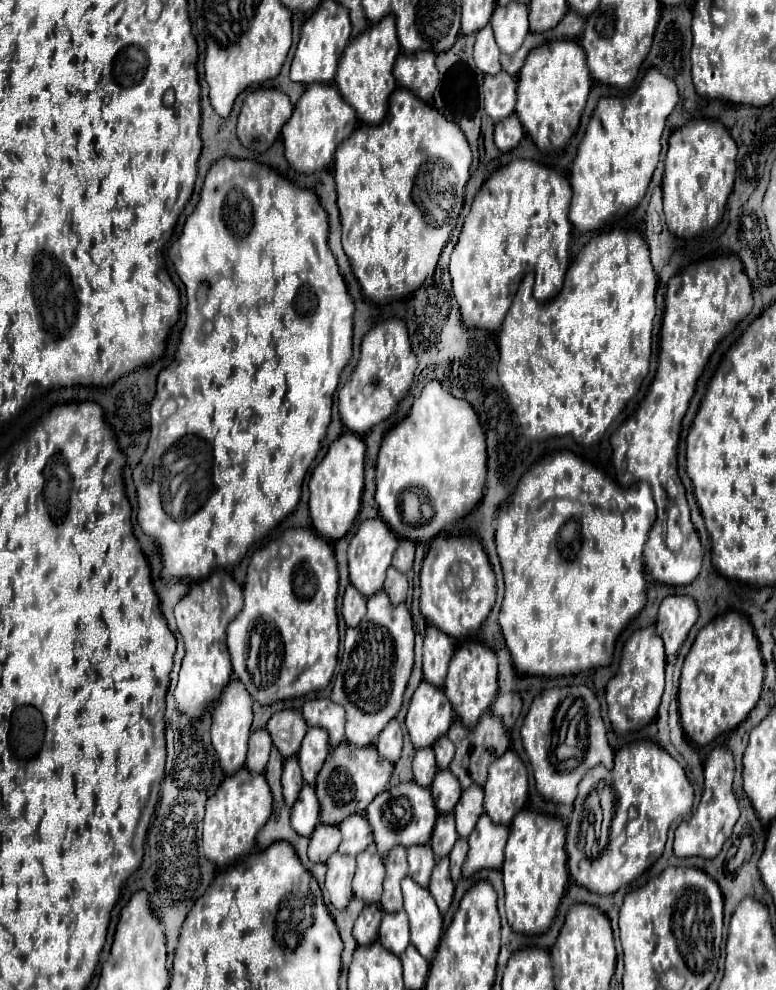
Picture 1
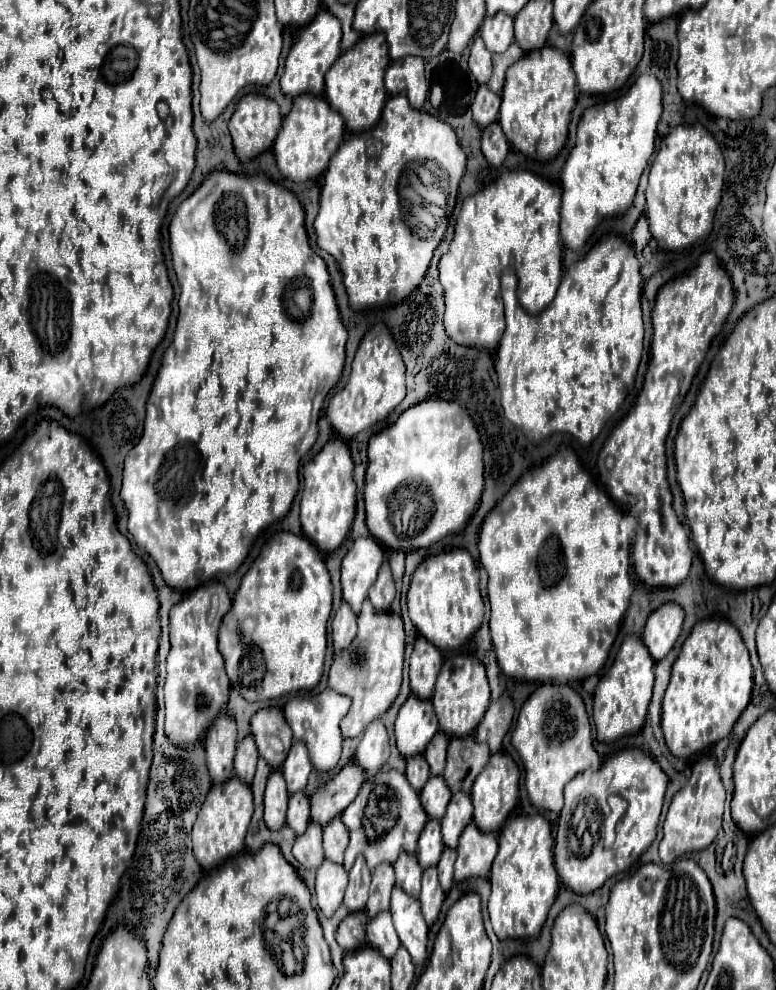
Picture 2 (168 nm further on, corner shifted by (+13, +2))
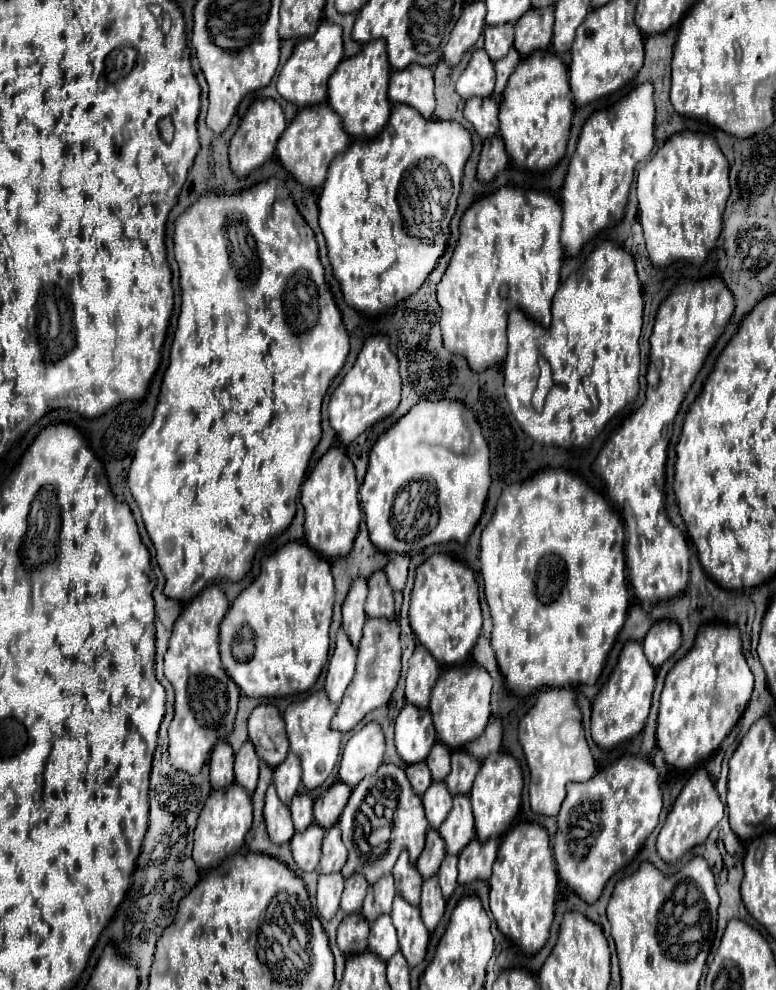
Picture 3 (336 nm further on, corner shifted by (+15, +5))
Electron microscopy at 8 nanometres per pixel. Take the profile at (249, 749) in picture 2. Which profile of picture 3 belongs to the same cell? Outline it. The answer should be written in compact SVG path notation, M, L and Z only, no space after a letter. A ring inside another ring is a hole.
M247 740L235 754L235 782L251 794L257 786L257 776L259 776L259 758L255 754L253 744Z

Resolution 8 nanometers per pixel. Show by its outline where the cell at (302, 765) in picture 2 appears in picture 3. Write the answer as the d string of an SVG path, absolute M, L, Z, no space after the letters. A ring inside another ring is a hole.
M289 752L285 762L275 768L273 784L277 788L279 798L285 800L285 804L289 804L289 800L293 798L293 794L299 790L301 784L301 760L297 760L293 752Z

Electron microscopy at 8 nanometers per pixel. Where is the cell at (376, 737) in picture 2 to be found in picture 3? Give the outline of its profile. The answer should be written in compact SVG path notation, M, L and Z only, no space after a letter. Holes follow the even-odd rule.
M377 722L365 724L359 732L355 732L345 750L339 768L339 780L345 780L351 788L355 788L365 776L373 776L381 766L385 752L385 736Z

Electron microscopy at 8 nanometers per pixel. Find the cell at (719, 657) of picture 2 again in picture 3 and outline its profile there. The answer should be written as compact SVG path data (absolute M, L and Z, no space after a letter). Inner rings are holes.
M725 624L701 626L695 636L693 648L669 670L661 692L661 706L657 718L657 746L663 750L665 762L675 768L687 770L709 758L721 746L723 738L731 732L731 728L745 712L751 692L753 692L753 674L745 662L741 650L741 634L737 632L737 628Z

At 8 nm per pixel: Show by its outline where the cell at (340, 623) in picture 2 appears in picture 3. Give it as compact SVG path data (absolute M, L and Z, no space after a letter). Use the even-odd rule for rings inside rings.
M339 628L335 652L331 656L325 680L325 692L329 694L331 702L339 702L343 698L349 682L353 680L355 662L357 662L357 648L349 644L349 636L345 636L345 630Z

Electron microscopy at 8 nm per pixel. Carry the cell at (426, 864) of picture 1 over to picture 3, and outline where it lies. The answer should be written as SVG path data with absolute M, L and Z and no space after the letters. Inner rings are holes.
M403 850L399 854L399 860L397 864L393 866L393 878L395 878L395 888L397 892L403 894L403 898L417 906L419 904L419 896L421 896L421 884L423 884L423 878L421 874L417 872L417 868L409 862L409 854Z

